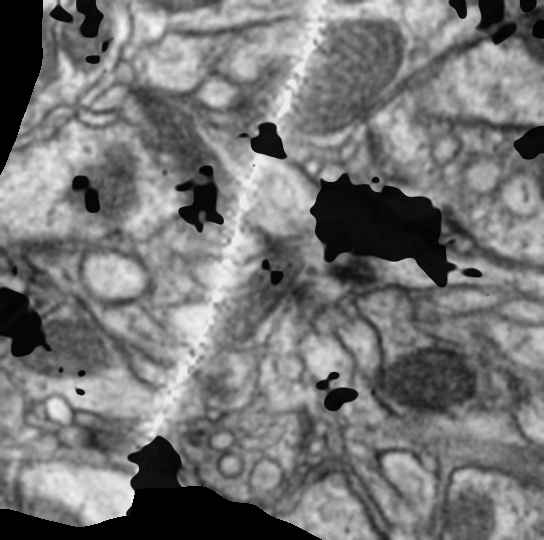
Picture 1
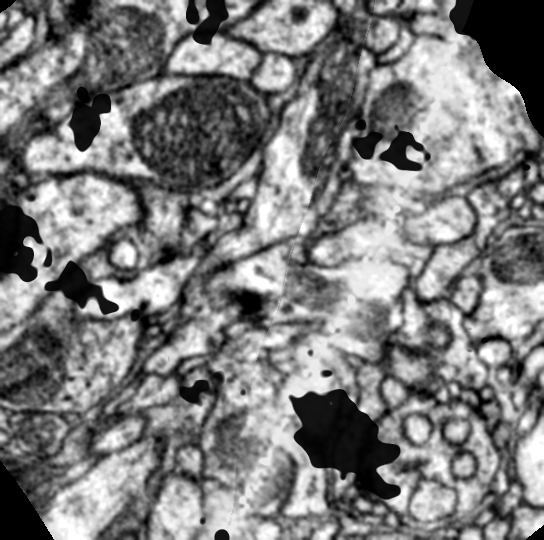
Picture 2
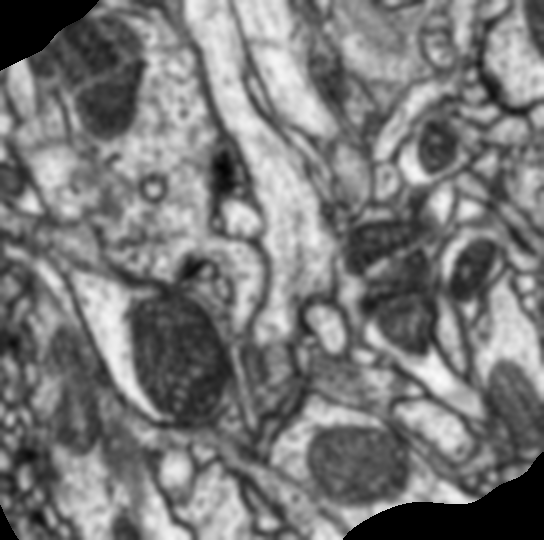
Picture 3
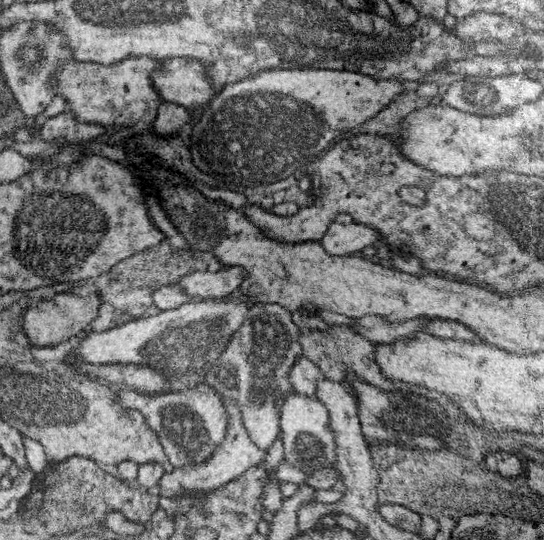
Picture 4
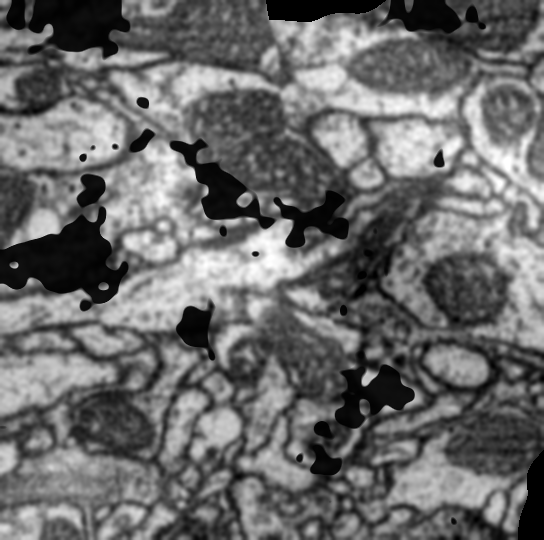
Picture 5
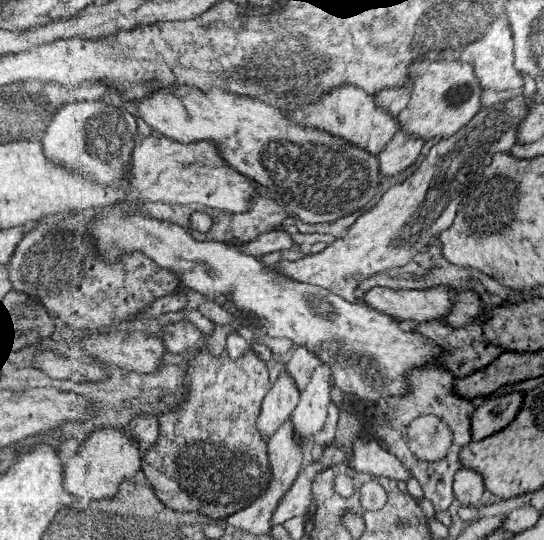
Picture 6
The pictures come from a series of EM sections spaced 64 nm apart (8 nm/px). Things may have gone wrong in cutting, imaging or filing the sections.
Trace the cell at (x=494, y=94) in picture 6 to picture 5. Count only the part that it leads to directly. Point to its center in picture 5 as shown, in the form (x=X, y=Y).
(x=469, y=159)

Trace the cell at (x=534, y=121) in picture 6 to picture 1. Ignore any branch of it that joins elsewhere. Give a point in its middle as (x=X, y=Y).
(x=109, y=101)

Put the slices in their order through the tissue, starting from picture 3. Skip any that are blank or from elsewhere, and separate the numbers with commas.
3, 4, 5, 1, 2, 6

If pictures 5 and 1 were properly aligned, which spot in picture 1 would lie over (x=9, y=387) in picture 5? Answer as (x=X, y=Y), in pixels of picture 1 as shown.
(x=542, y=355)

